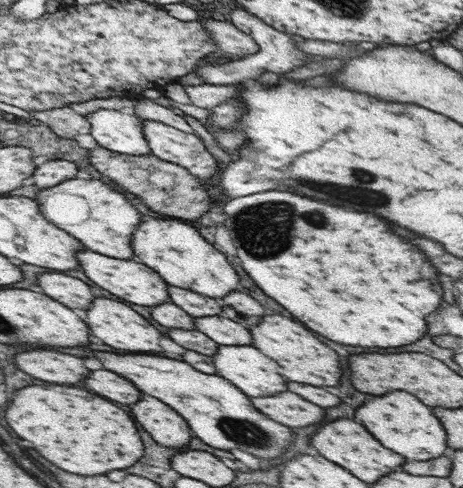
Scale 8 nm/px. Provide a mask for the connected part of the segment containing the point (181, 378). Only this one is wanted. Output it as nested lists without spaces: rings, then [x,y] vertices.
[[[94,351],[94,357],[102,363],[104,369],[112,369],[114,373],[120,373],[122,377],[128,377],[128,381],[132,381],[142,393],[152,395],[152,397],[160,397],[160,401],[170,405],[176,413],[180,413],[188,421],[193,435],[210,447],[224,449],[224,451],[241,449],[261,459],[274,462],[280,461],[278,457],[292,443],[291,429],[284,427],[278,421],[264,417],[262,413],[258,413],[250,405],[250,399],[236,385],[232,385],[230,381],[226,381],[222,377],[200,373],[184,361],[174,361],[174,359],[166,359],[166,357],[158,357],[158,355],[116,355],[116,353],[108,353],[108,351]]]

